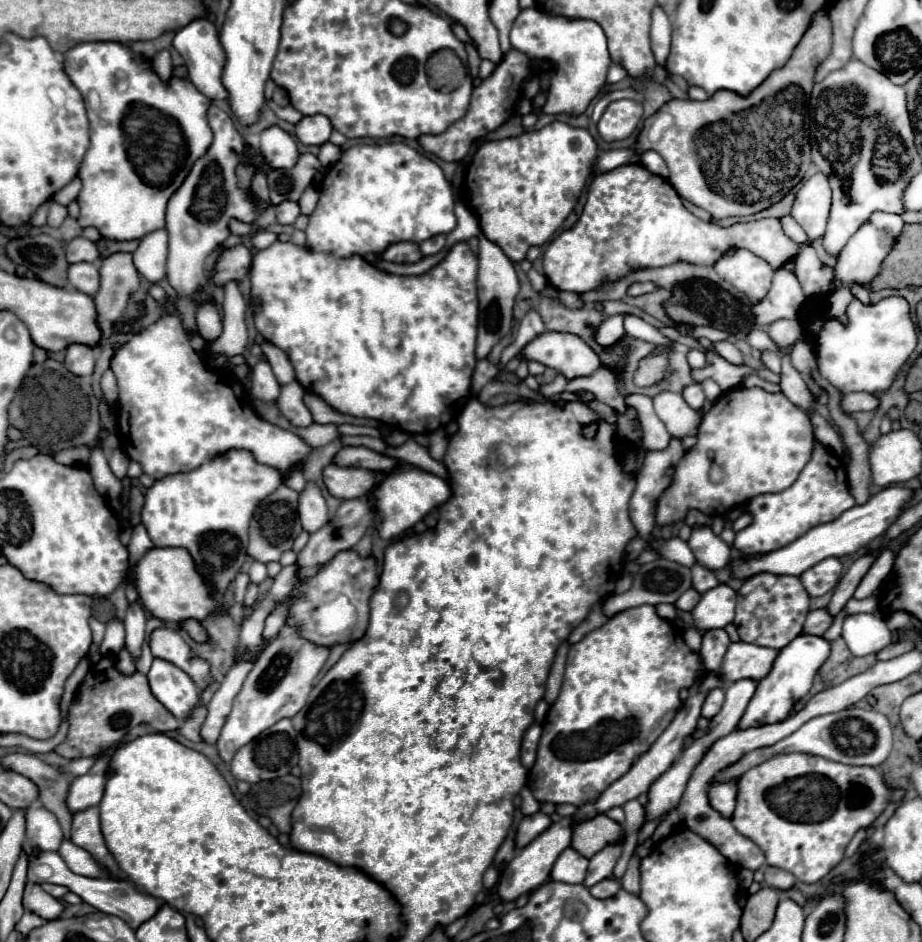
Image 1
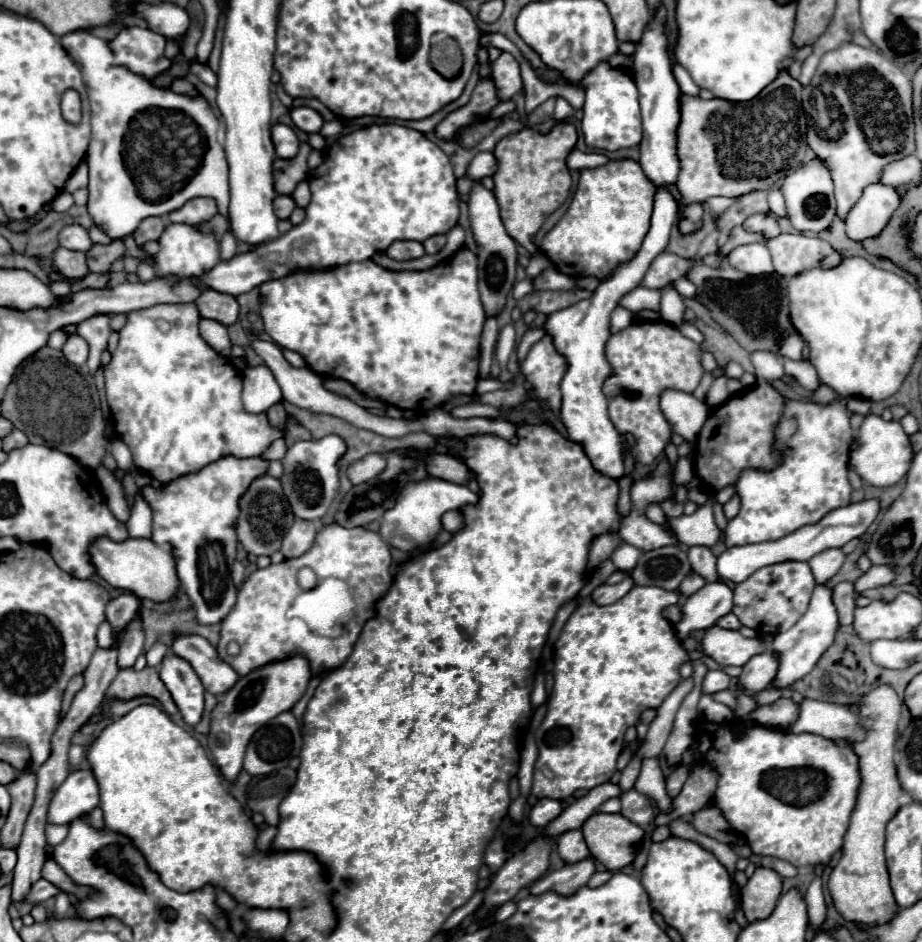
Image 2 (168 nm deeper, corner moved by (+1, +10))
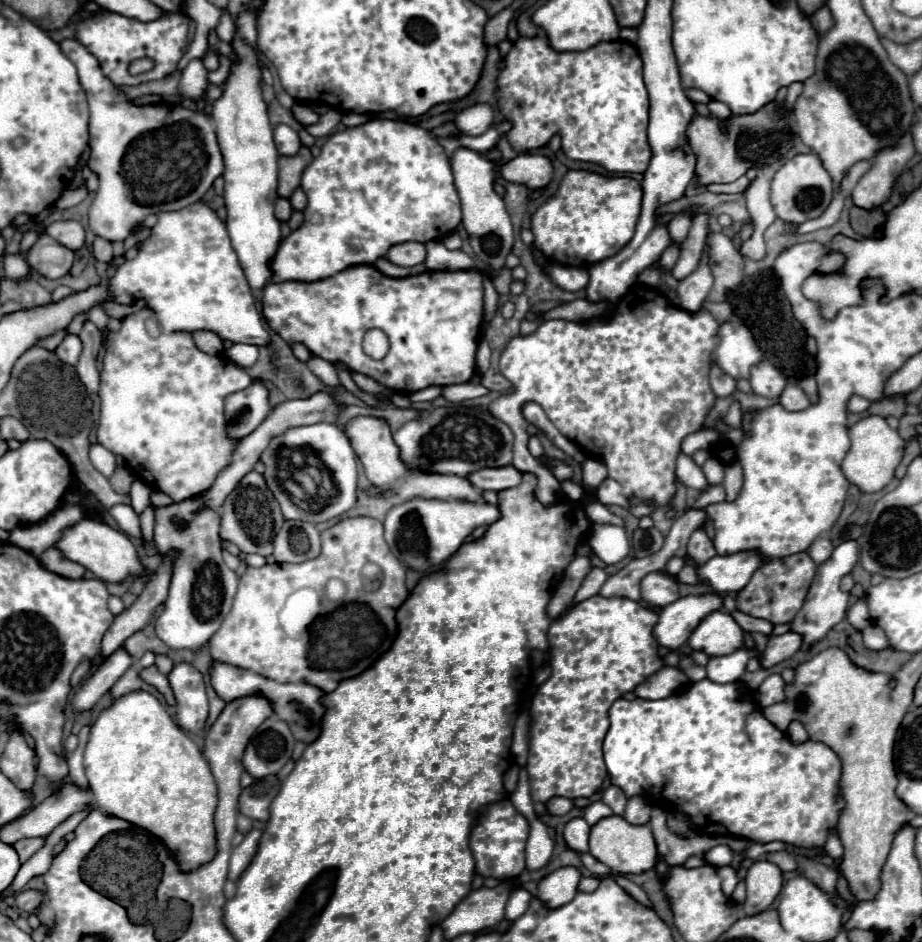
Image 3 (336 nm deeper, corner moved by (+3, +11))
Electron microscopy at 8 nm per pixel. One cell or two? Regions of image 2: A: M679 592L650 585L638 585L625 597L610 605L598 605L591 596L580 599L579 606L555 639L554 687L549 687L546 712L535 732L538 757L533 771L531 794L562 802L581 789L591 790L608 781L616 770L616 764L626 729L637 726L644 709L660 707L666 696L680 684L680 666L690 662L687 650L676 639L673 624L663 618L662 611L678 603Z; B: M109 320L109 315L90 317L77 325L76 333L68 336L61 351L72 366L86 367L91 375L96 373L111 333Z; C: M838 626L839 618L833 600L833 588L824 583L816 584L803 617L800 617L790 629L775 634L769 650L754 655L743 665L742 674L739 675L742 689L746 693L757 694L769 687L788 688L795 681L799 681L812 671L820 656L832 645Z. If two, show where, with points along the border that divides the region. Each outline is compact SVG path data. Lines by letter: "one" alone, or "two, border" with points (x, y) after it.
A: one
B: two, border (76, 333), (88, 345), (85, 366)
C: two, border (770, 649), (773, 649), (778, 654), (778, 667), (771, 682), (772, 686)

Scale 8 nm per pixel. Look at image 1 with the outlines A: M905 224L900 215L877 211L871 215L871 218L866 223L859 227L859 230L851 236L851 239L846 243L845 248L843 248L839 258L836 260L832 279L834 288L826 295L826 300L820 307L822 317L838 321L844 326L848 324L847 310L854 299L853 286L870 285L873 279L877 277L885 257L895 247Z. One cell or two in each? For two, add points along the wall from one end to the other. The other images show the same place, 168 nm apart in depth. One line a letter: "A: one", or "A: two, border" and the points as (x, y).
A: one

